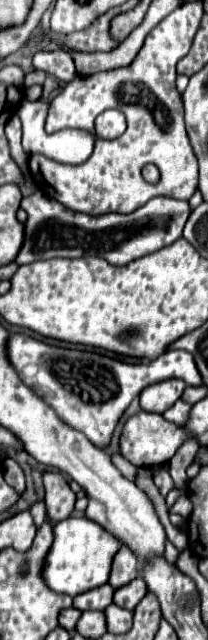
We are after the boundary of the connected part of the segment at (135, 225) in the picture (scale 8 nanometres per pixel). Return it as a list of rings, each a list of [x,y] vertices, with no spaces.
[[[42,194],[24,198],[22,208],[28,212],[28,220],[26,220],[26,240],[22,252],[16,258],[18,264],[48,258],[100,256],[114,266],[122,266],[178,240],[192,212],[186,200],[174,200],[170,196],[154,196],[154,200],[148,200],[148,204],[140,206],[132,214],[110,212],[102,216],[88,216],[82,212],[68,210],[58,200]]]

